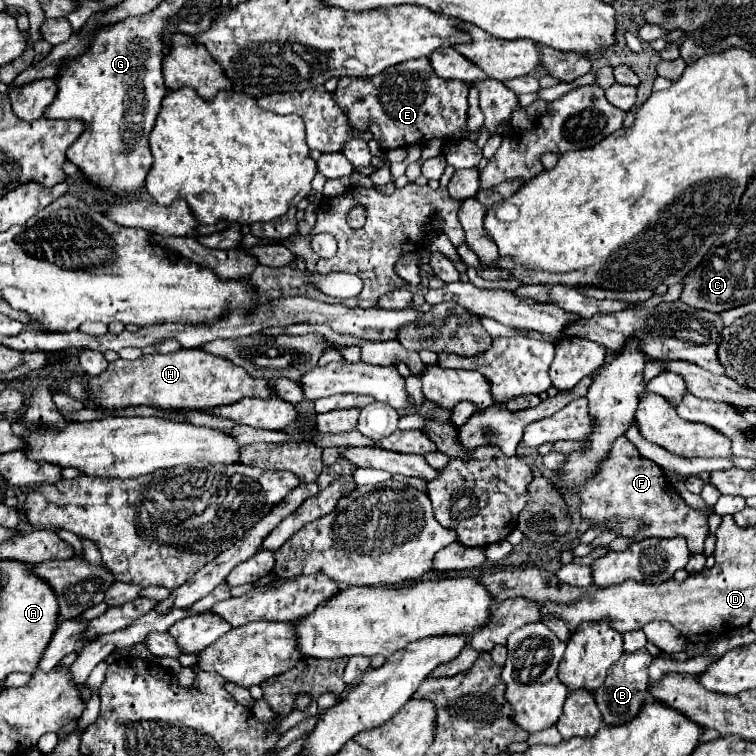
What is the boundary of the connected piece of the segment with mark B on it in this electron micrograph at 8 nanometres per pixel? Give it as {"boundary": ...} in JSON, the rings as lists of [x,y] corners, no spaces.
{"boundary":[[[640,650],[636,654],[622,654],[622,658],[610,668],[606,682],[594,692],[596,704],[602,712],[606,726],[624,724],[628,720],[634,720],[640,712],[640,708],[646,702],[646,688],[648,688],[648,666],[652,662],[652,656],[646,650]]]}

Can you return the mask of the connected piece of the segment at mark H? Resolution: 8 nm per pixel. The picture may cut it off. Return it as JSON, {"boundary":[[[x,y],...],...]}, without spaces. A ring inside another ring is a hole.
{"boundary":[[[180,350],[174,354],[144,354],[138,360],[116,360],[112,362],[100,376],[90,378],[92,392],[96,392],[96,400],[92,402],[98,410],[120,410],[130,406],[156,406],[164,410],[208,410],[224,404],[234,404],[246,396],[258,396],[268,398],[272,394],[268,380],[264,378],[252,378],[244,372],[244,368],[236,368],[232,362],[210,356],[206,352],[196,350]]]}

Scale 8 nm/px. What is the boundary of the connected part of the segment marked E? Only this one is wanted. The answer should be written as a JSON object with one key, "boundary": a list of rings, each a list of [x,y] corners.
{"boundary":[[[420,58],[420,60],[406,60],[402,64],[394,64],[392,68],[386,68],[384,72],[372,78],[340,78],[334,96],[356,130],[360,132],[370,130],[374,134],[374,140],[380,144],[380,148],[392,150],[392,148],[422,144],[422,140],[432,140],[432,138],[444,138],[444,140],[462,138],[462,126],[468,118],[466,114],[468,90],[470,86],[460,80],[442,80],[432,70],[428,58]]]}

